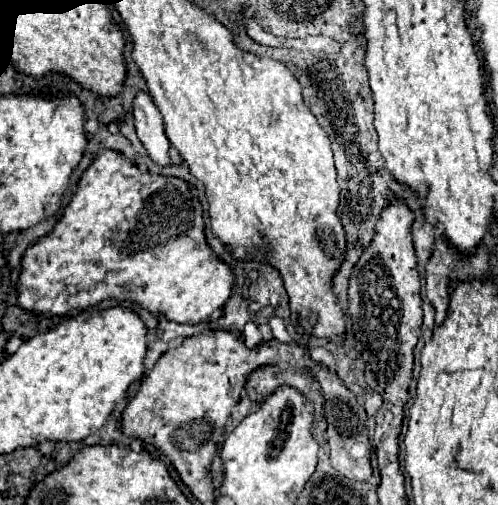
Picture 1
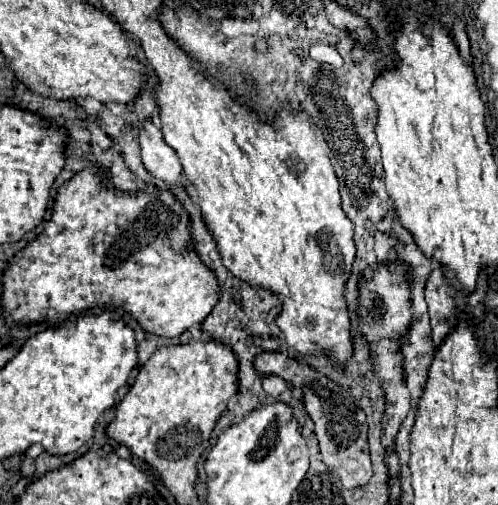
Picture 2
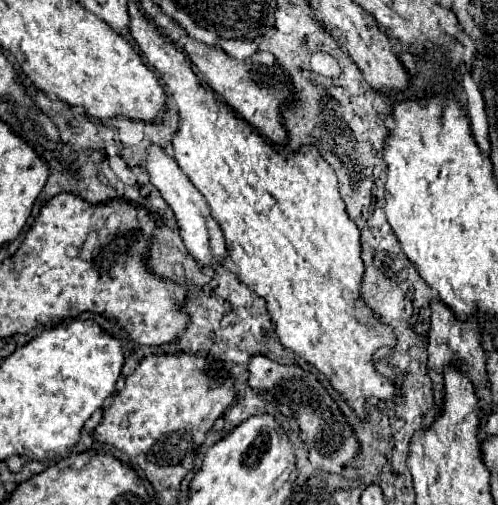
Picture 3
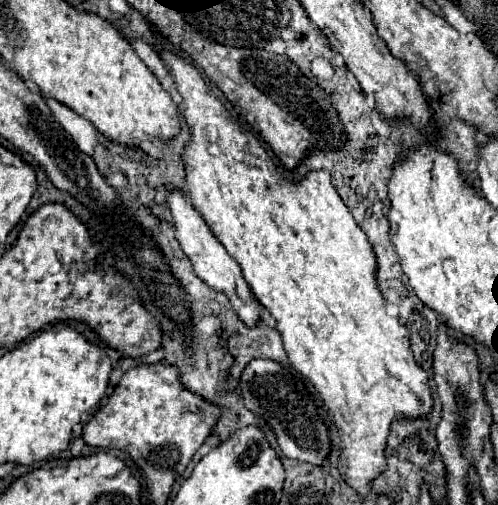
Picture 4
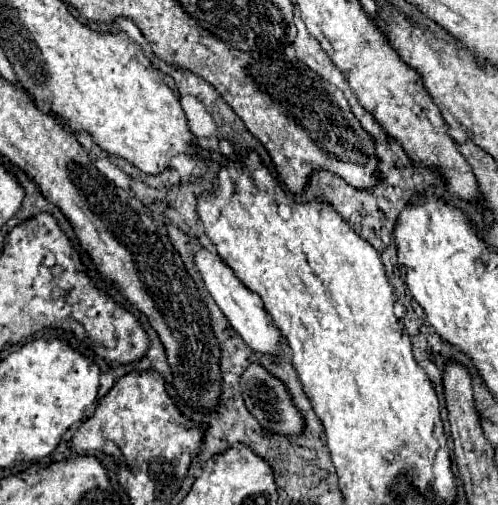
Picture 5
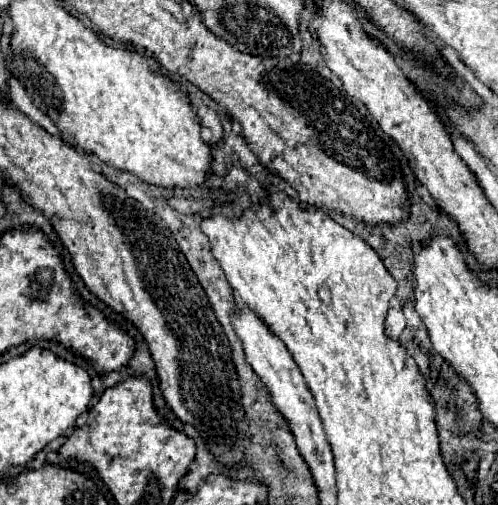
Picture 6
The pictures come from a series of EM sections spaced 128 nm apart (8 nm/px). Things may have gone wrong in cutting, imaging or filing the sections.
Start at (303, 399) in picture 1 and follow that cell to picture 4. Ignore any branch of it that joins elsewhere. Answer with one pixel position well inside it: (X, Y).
(232, 500)

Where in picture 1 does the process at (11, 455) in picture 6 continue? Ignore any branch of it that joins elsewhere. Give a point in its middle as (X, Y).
(61, 386)

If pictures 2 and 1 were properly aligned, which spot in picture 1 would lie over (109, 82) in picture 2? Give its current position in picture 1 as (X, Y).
(109, 82)

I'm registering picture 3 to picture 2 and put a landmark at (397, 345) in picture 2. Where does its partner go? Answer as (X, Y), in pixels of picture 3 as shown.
(397, 345)

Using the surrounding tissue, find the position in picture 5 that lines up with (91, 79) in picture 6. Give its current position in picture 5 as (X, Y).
(91, 79)

